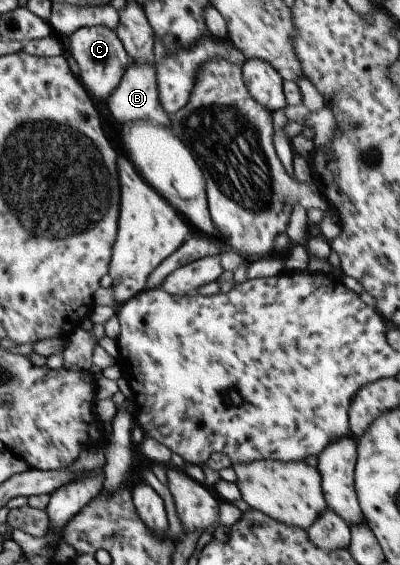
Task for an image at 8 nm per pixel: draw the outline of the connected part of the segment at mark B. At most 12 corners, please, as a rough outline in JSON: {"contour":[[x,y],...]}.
{"contour":[[131,59],[104,111],[170,127],[155,64]]}

